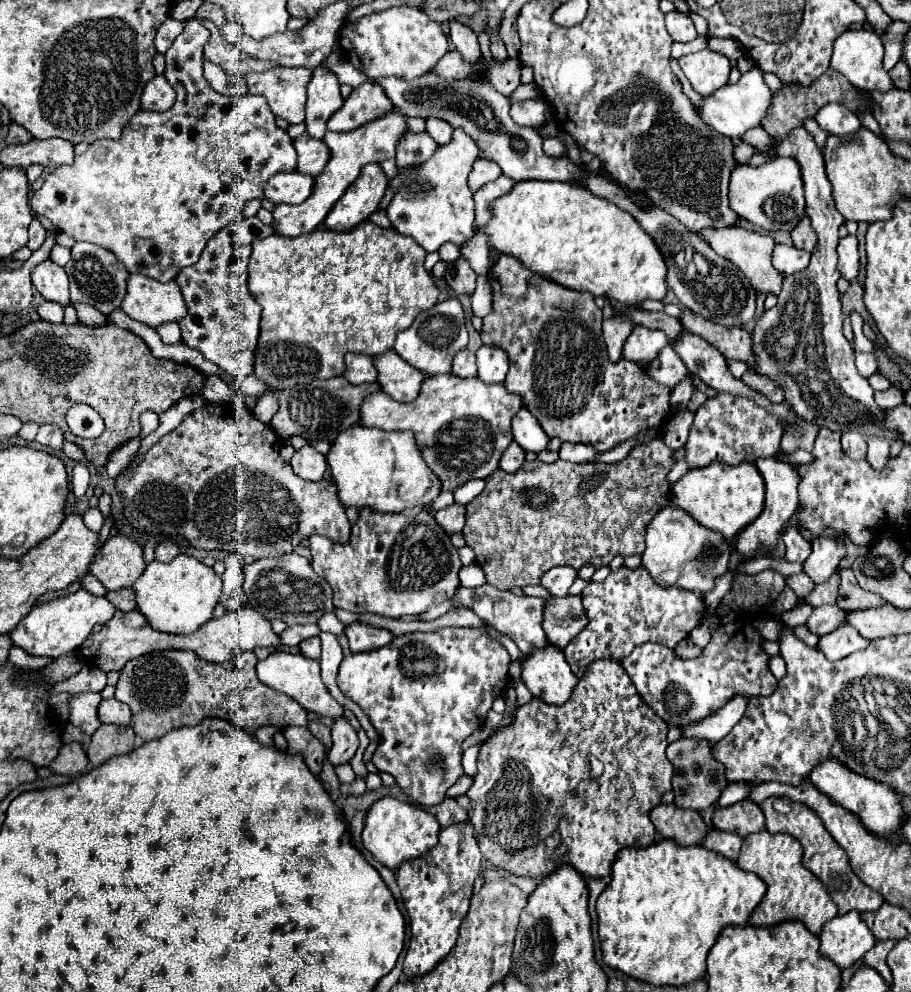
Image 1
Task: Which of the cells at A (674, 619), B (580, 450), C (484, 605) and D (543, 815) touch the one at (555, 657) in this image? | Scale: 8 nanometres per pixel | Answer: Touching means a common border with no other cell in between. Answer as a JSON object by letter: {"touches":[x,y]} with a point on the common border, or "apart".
{"A":{"touches":[568,664]},"B":"apart","C":{"touches":[538,649]},"D":{"touches":[560,704]}}

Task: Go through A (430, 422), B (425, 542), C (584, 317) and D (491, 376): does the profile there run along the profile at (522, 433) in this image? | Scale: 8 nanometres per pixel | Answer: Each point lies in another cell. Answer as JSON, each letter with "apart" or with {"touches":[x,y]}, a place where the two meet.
{"A":{"touches":[510,422]},"B":"apart","C":{"touches":[538,421]},"D":"apart"}

